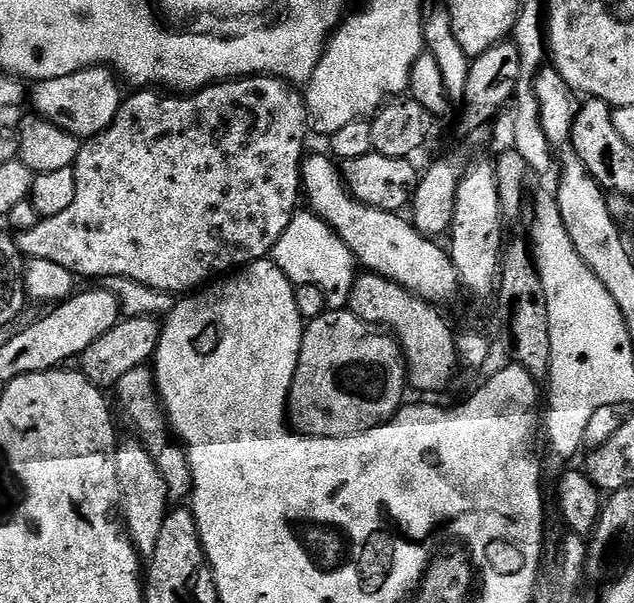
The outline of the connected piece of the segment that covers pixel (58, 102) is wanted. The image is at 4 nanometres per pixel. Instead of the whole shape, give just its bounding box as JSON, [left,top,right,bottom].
[31,67,123,139]

